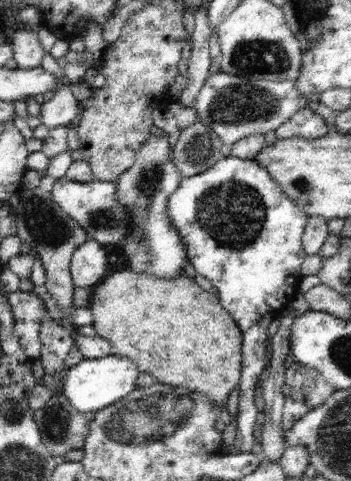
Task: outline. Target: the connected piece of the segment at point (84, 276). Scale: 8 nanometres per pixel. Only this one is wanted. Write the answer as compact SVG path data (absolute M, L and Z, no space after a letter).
M86 239L70 261L70 272L75 286L92 290L105 276L108 270L108 254L95 240Z

